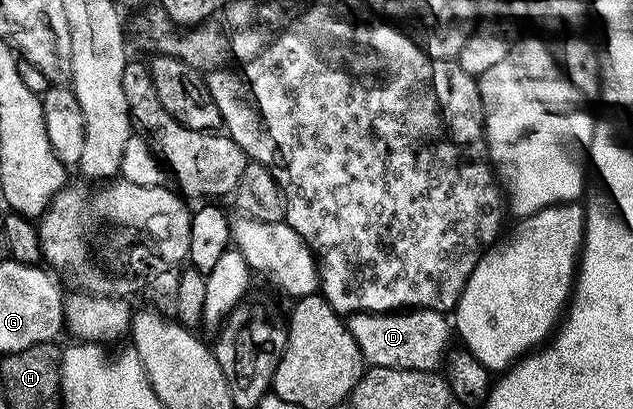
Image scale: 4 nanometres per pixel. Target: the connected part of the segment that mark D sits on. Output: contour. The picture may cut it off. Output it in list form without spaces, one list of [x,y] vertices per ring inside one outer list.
[[[409,309],[394,313],[354,313],[347,318],[346,324],[354,343],[358,343],[365,366],[413,369],[427,373],[439,370],[439,365],[441,368],[449,352],[448,340],[454,337],[449,318],[447,321],[444,317],[447,316],[438,309]]]

